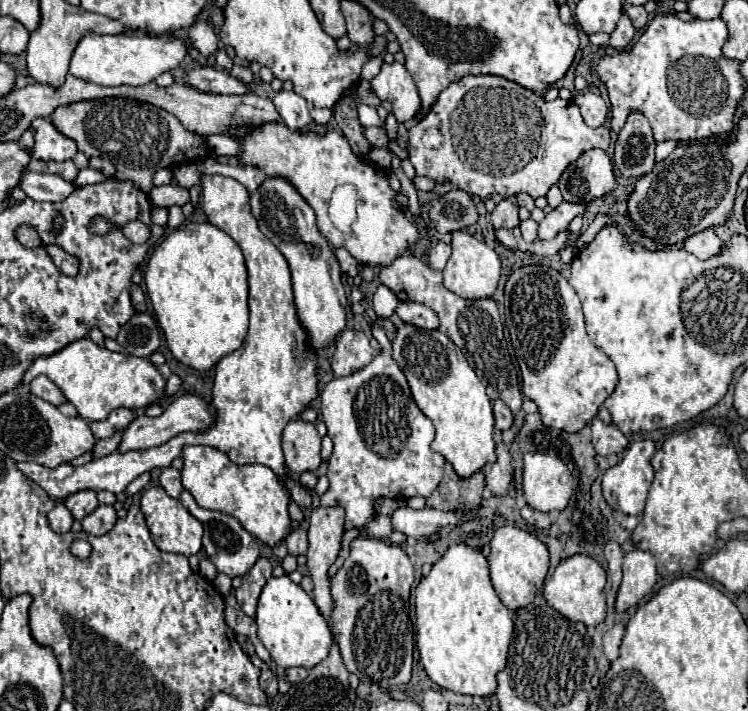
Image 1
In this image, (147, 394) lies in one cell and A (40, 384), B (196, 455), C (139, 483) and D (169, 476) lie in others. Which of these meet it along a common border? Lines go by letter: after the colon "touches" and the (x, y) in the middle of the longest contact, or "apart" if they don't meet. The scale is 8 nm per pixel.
A: touches (55, 384)
B: apart
C: apart
D: apart

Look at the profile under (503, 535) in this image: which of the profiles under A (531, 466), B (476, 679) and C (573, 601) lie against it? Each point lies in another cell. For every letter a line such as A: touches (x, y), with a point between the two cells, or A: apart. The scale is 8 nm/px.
A: apart
B: touches (495, 589)
C: touches (544, 582)

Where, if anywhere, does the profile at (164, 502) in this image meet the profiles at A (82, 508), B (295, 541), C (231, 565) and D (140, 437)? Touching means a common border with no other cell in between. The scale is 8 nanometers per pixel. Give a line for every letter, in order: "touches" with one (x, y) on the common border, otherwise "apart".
A: apart
B: apart
C: touches (195, 518)
D: apart

